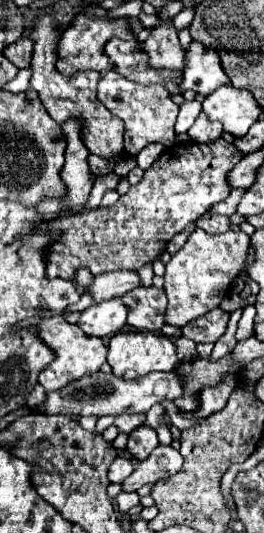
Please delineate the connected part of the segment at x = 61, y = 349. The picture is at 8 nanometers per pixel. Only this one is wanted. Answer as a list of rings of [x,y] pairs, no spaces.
[[[62,315],[50,317],[50,319],[36,319],[36,321],[26,319],[26,321],[18,323],[18,327],[26,327],[26,325],[38,325],[40,337],[46,339],[46,345],[50,345],[50,349],[54,349],[54,353],[56,353],[56,359],[46,369],[42,369],[42,373],[38,375],[38,383],[46,389],[46,393],[58,391],[78,377],[98,373],[100,367],[106,363],[108,347],[104,345],[104,341],[100,337],[86,335],[78,325],[70,325]]]

